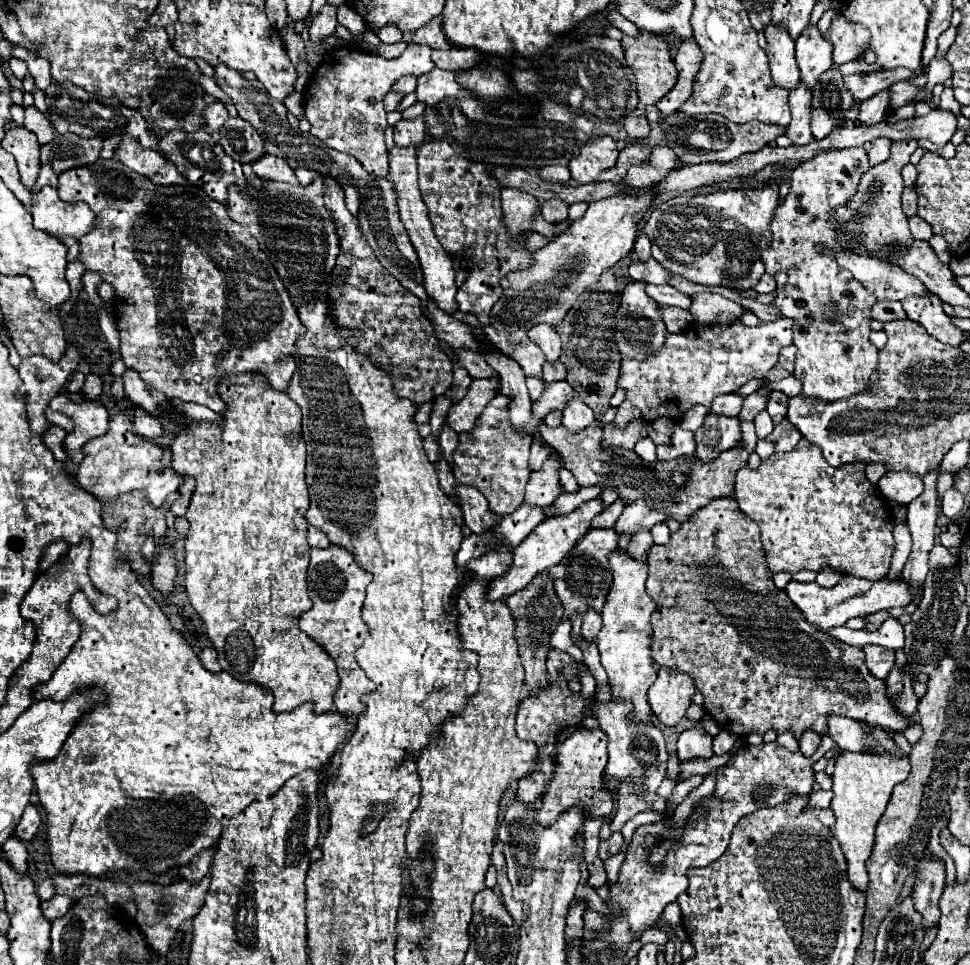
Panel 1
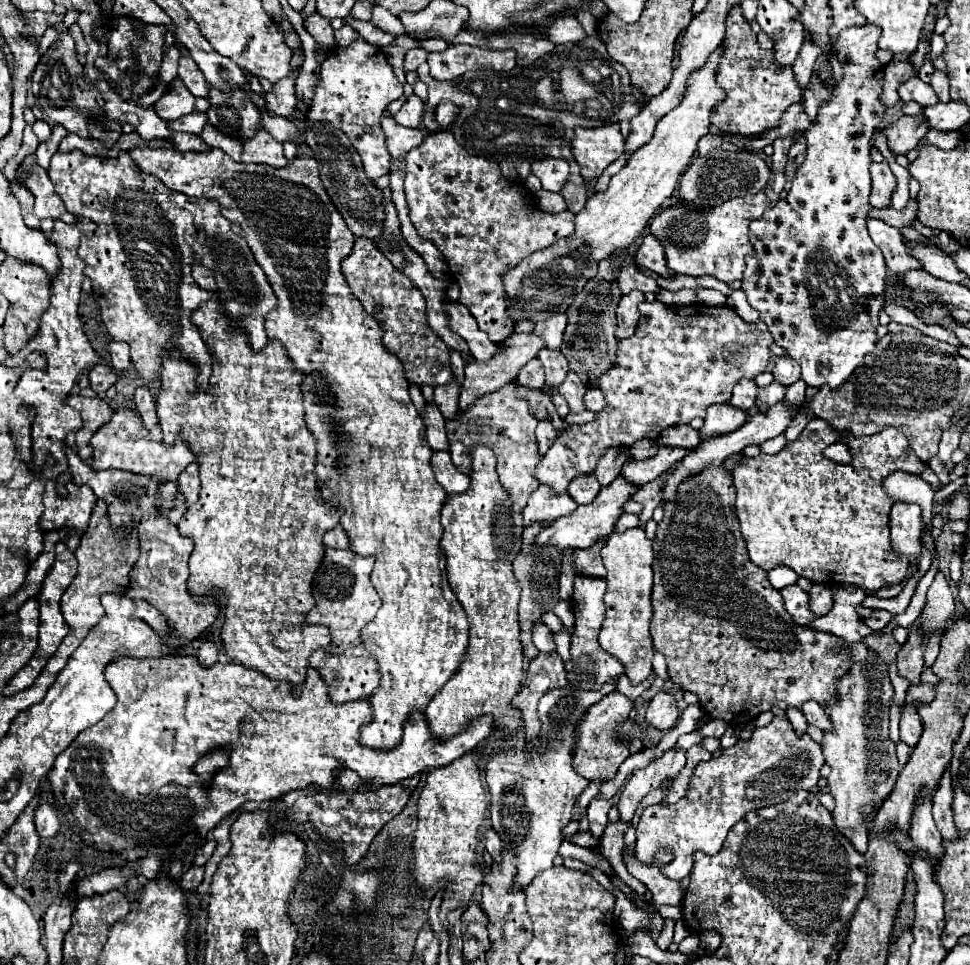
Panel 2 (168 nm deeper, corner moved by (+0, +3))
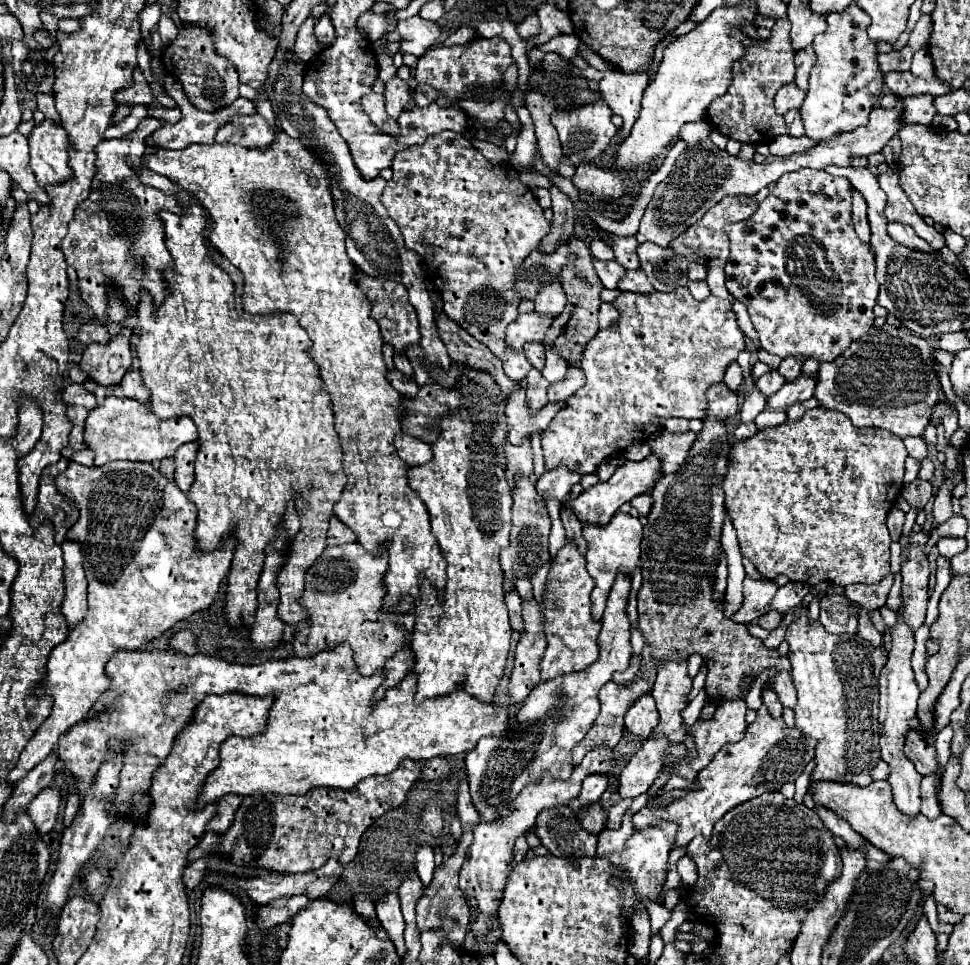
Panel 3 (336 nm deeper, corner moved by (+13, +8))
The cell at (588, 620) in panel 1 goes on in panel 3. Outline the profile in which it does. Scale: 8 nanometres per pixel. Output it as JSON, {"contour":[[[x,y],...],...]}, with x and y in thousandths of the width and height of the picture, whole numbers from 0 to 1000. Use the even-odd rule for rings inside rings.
{"contour":[[[585,562],[572,576],[570,587],[566,591],[562,611],[560,611],[560,630],[562,630],[562,659],[564,674],[558,688],[558,705],[564,707],[574,701],[582,701],[587,696],[603,694],[618,680],[615,672],[615,655],[620,653],[620,645],[609,638],[609,611],[611,599],[603,591],[603,576],[595,570],[591,562]]]}

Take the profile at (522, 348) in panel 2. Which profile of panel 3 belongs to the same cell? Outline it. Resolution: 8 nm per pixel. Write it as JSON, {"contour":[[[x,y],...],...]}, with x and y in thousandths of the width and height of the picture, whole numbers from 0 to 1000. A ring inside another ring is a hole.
{"contour":[[[552,323],[537,325],[523,340],[523,356],[529,363],[539,363],[541,354],[560,354],[562,342],[568,336],[570,336],[570,330],[566,327],[552,327]]]}

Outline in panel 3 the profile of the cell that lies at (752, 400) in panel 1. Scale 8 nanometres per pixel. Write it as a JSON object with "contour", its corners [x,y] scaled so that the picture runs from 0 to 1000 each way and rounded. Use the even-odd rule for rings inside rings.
{"contour":[[[795,383],[789,390],[785,390],[782,394],[778,394],[778,398],[789,410],[797,410],[809,398],[809,392],[805,388],[801,388],[799,383]]]}

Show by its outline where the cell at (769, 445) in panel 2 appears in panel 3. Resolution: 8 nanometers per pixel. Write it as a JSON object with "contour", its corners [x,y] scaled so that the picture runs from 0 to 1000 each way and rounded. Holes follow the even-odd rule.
{"contour":[[[789,423],[780,433],[778,433],[778,439],[782,446],[787,444],[793,444],[793,441],[803,441],[811,435],[811,429],[809,427],[797,427],[797,423]]]}

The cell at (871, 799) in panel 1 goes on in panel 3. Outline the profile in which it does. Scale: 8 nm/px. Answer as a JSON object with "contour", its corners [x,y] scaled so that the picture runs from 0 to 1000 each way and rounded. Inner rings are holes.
{"contour":[[[824,626],[815,632],[822,640],[811,649],[809,663],[813,665],[813,686],[815,686],[815,703],[822,715],[820,752],[830,761],[838,763],[844,771],[840,777],[842,796],[836,802],[836,810],[844,808],[861,808],[861,810],[877,810],[877,812],[896,812],[896,798],[906,790],[906,696],[914,686],[912,669],[900,669],[888,659],[877,657],[855,657],[842,642],[834,640],[832,628]]]}

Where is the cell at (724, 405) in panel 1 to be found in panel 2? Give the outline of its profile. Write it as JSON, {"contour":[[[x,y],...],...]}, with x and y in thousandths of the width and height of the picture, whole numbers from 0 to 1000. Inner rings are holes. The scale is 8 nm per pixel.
{"contour":[[[765,393],[765,395],[761,395],[761,397],[759,397],[757,407],[755,407],[755,411],[753,411],[753,416],[751,416],[751,418],[753,418],[753,420],[757,420],[757,422],[761,422],[761,424],[771,426],[771,424],[775,424],[775,422],[777,422],[779,407],[781,407],[779,397],[777,397],[775,393]]]}

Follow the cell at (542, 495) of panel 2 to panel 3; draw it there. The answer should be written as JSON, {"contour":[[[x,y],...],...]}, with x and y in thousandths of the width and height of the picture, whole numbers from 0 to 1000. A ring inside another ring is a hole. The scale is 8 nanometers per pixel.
{"contour":[[[570,485],[564,487],[556,497],[554,497],[554,510],[564,516],[570,514],[576,520],[587,518],[587,510],[591,506],[591,502],[595,502],[599,497],[599,491],[587,487],[587,485]]]}

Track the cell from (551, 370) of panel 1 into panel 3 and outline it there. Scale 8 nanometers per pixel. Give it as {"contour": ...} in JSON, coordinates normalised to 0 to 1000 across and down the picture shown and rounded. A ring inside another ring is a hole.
{"contour":[[[558,354],[541,356],[541,367],[543,367],[543,373],[547,375],[549,381],[560,383],[560,379],[562,379],[562,359]]]}

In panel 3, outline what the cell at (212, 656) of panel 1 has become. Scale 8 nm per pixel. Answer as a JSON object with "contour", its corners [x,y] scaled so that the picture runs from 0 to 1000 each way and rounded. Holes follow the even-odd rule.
{"contour":[[[185,653],[178,657],[178,661],[174,663],[174,674],[176,676],[187,676],[187,678],[201,678],[201,657],[197,653]]]}

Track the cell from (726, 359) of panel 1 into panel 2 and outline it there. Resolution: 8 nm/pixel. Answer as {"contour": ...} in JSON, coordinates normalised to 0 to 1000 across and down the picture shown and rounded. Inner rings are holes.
{"contour":[[[660,314],[658,316],[658,322],[660,322],[660,337],[658,337],[658,343],[656,347],[652,347],[649,351],[641,351],[637,353],[637,364],[635,364],[635,374],[633,378],[619,391],[619,403],[627,416],[625,424],[616,428],[616,434],[610,436],[610,438],[604,438],[604,440],[590,440],[590,445],[586,445],[584,449],[579,449],[571,461],[563,467],[563,472],[557,476],[557,480],[553,482],[553,496],[559,501],[559,503],[567,503],[567,507],[575,509],[575,511],[584,511],[584,505],[586,501],[598,492],[598,490],[610,490],[614,486],[614,480],[619,476],[619,472],[627,465],[627,463],[637,463],[637,461],[643,461],[643,463],[652,463],[658,455],[678,455],[678,451],[682,449],[682,445],[691,442],[691,440],[699,440],[699,438],[711,438],[715,432],[726,432],[728,430],[728,424],[736,418],[751,418],[753,409],[755,409],[755,401],[759,399],[759,395],[763,393],[777,393],[779,389],[788,387],[790,380],[792,380],[792,374],[794,374],[794,358],[798,355],[798,349],[794,349],[794,343],[790,341],[790,335],[784,331],[779,335],[769,335],[755,318],[730,318],[730,316],[724,316],[724,314],[715,314],[715,316],[709,316],[709,318],[687,318],[685,314]]]}

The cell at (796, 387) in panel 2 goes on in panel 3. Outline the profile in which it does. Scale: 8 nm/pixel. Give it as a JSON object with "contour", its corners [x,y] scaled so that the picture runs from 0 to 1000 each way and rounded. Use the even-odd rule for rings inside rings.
{"contour":[[[807,373],[803,377],[801,385],[805,385],[805,390],[809,390],[811,396],[818,396],[826,388],[826,379],[828,379],[828,375],[824,375],[824,373]]]}

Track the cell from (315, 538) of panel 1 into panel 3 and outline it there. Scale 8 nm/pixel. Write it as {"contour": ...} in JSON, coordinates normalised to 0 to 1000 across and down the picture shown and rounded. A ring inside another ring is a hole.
{"contour":[[[341,535],[339,541],[339,551],[337,551],[337,564],[339,566],[347,566],[347,564],[356,564],[356,562],[368,562],[368,555],[364,555],[364,549],[358,547],[352,539],[347,539],[347,535]]]}

